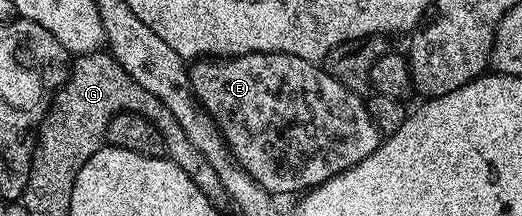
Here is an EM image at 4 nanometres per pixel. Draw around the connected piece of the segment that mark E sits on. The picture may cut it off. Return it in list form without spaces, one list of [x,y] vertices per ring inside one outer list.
[[[290,54],[213,56],[208,60],[194,61],[188,71],[188,76],[194,98],[199,103],[200,109],[207,115],[208,121],[216,127],[221,138],[224,139],[224,145],[227,147],[232,161],[240,166],[255,184],[263,187],[266,194],[270,196],[293,194],[296,190],[308,192],[320,182],[325,182],[326,179],[333,178],[339,172],[354,166],[360,160],[366,159],[371,152],[377,150],[381,141],[381,133],[377,126],[371,122],[369,113],[366,112],[365,102],[358,95],[351,93],[346,86],[339,84],[339,80],[332,78],[320,65],[303,60],[299,56],[291,56]]]

